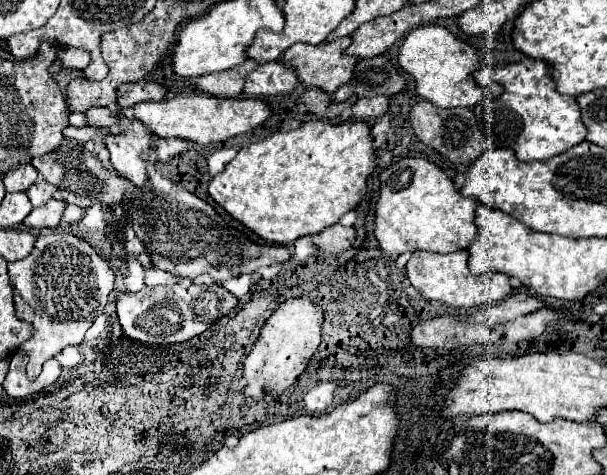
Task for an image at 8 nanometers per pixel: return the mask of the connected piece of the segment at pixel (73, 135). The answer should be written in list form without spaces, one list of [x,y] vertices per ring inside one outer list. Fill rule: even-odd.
[[[70,127],[70,131],[66,131],[66,137],[70,139],[76,139],[80,143],[86,143],[86,141],[92,141],[96,137],[106,137],[110,135],[110,129],[100,129],[100,127]]]

